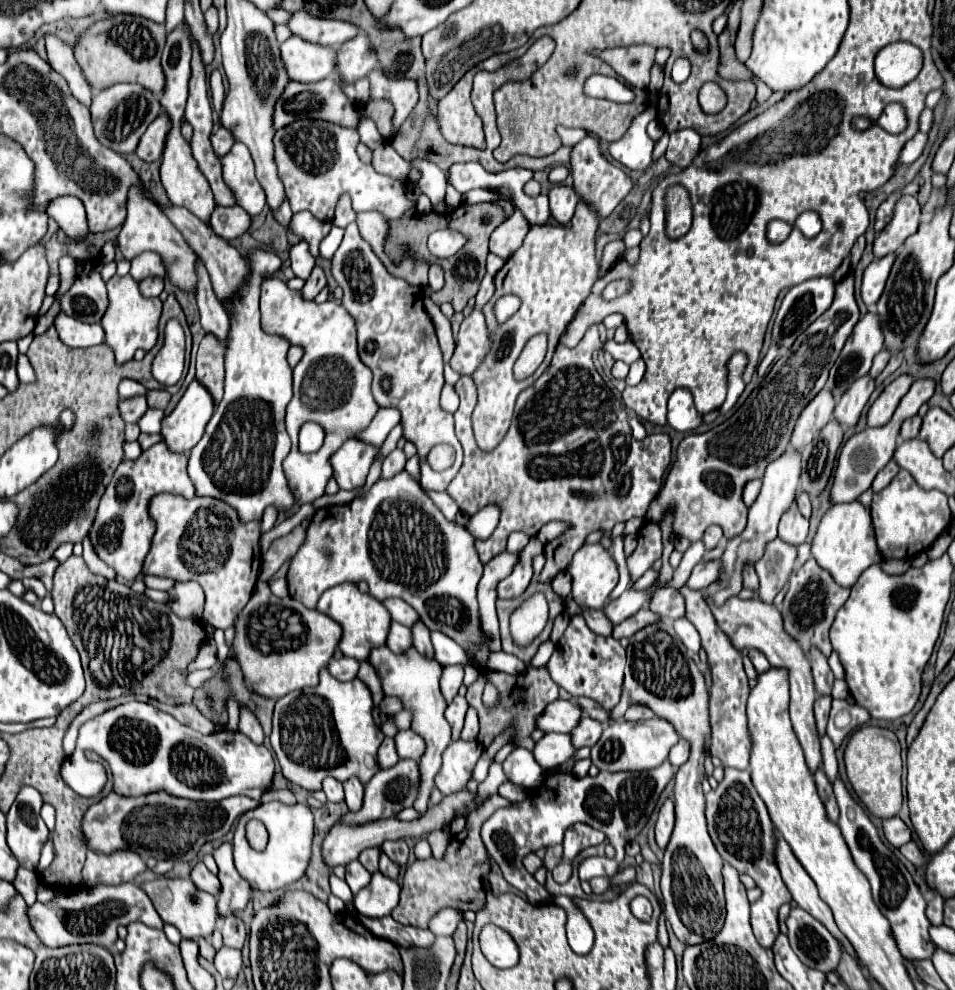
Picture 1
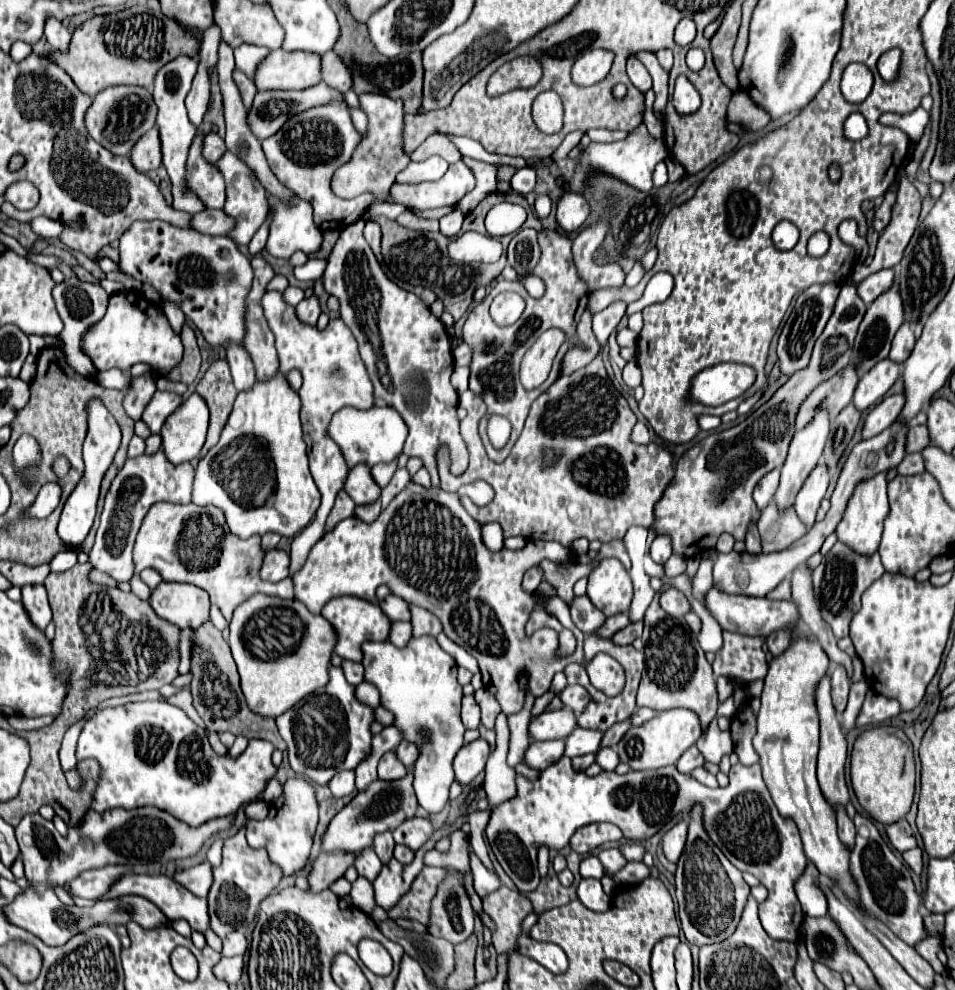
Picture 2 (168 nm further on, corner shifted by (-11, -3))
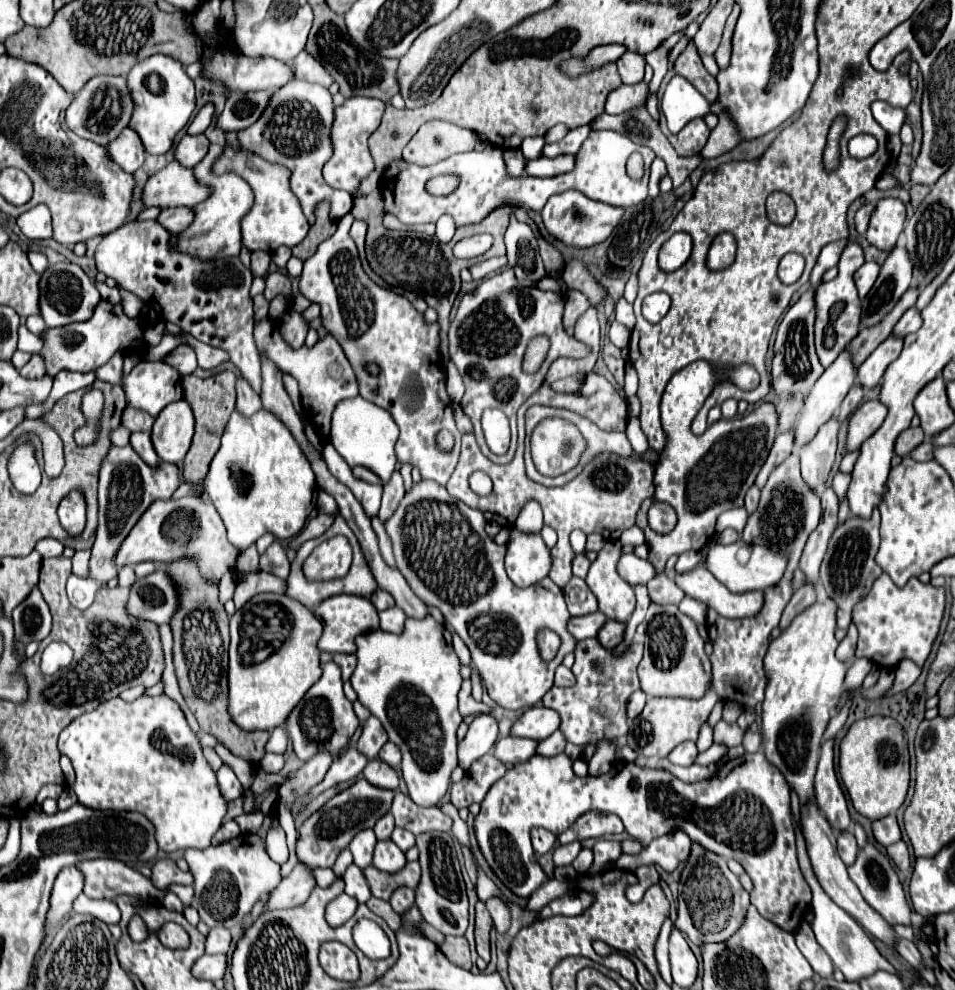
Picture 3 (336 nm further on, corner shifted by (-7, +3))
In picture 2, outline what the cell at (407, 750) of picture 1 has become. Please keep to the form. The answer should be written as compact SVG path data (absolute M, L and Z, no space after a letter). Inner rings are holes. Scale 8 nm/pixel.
M401 741L395 753L397 753L399 761L401 761L407 769L413 767L413 763L419 759L419 749L417 749L417 745L413 745L413 743L409 743L409 741Z

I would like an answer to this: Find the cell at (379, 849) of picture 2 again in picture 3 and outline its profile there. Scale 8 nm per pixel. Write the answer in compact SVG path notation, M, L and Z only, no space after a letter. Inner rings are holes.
M391 813L383 815L383 817L381 817L381 821L377 821L377 825L375 825L373 829L375 829L377 839L389 839L389 837L391 837L391 833L393 833L393 829L395 829L393 815L391 815Z

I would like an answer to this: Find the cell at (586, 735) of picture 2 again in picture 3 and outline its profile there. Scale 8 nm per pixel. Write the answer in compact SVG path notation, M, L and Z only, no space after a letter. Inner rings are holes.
M555 731L553 735L549 735L547 739L543 739L543 741L537 745L537 753L539 753L539 755L545 755L545 757L559 755L559 753L563 753L563 749L565 749L565 737L561 737L559 731Z

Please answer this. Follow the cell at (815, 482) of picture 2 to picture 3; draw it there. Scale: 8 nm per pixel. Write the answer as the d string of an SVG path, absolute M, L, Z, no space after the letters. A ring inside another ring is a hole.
M833 415L825 425L819 427L817 435L799 449L801 475L805 477L805 483L813 485L813 489L817 491L825 489L825 481L835 461L837 431L839 431L839 421L837 415Z

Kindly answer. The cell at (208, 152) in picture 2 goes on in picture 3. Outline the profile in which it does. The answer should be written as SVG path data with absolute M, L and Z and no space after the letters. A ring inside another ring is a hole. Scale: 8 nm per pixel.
M185 135L179 145L175 147L175 159L183 165L183 167L189 167L193 169L207 153L207 147L209 147L209 139L205 135L197 135L197 137L191 137L191 135Z

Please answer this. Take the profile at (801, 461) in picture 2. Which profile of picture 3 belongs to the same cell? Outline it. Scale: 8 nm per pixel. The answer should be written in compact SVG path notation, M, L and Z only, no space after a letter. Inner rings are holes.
M843 349L839 357L825 369L817 385L811 389L801 417L797 417L797 449L817 433L817 429L833 417L841 401L849 393L857 379L857 367L849 357L849 349Z

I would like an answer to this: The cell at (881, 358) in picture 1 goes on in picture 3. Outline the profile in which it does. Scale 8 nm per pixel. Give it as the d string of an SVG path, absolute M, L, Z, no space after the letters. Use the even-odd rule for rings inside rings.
M911 307L911 309L899 319L899 323L895 325L893 333L895 333L895 335L907 335L907 333L917 331L919 327L921 327L921 313L917 311L917 307Z

